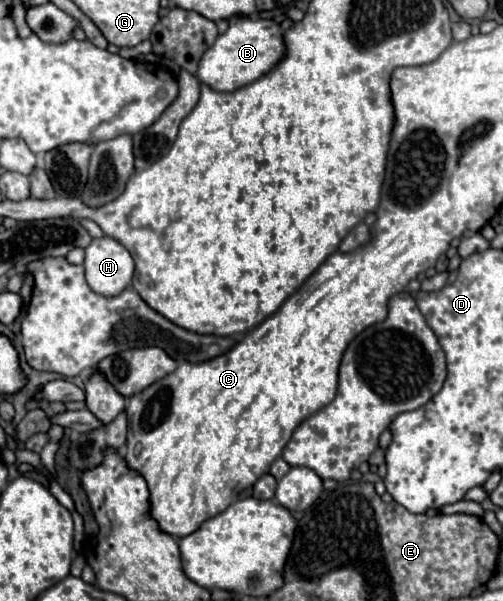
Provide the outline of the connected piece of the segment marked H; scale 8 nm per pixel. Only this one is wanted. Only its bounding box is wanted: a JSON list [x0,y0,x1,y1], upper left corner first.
[85,238,135,296]

